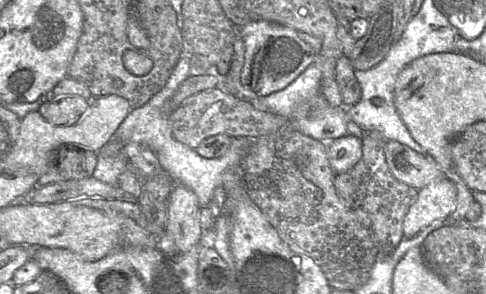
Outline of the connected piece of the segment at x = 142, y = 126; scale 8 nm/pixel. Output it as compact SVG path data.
M182 55L173 69L164 87L153 95L149 101L139 108L133 108L113 136L123 142L138 142L149 147L157 156L164 170L173 179L174 183L186 186L198 198L199 206L209 206L216 187L222 186L222 177L226 170L239 167L247 154L253 139L248 137L232 138L228 152L219 158L206 159L187 145L176 140L171 131L170 116L166 113L166 103L171 99L179 85L191 74L191 67L186 56Z

